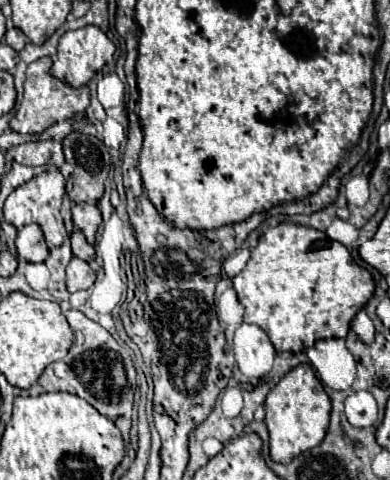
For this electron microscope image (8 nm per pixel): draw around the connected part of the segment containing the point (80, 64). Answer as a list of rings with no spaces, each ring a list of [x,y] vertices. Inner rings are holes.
[[[86,25],[86,27],[76,29],[76,31],[66,31],[60,37],[58,55],[56,55],[56,61],[50,69],[50,75],[54,75],[62,83],[78,89],[78,87],[88,85],[92,75],[98,73],[106,63],[112,61],[112,55],[114,55],[114,43],[100,31],[100,27]]]

